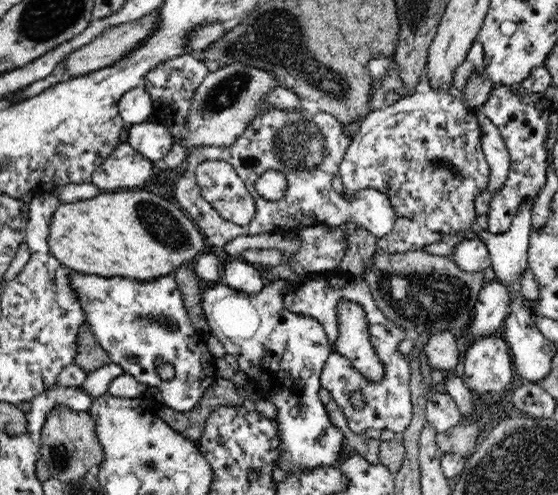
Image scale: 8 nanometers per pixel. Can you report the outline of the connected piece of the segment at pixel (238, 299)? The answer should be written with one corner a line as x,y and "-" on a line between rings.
277,279
268,283
259,295
252,296
236,291
225,283
215,283
202,289
203,311
211,327
207,335
221,341
226,353
231,353
237,359
240,370
244,371
247,379
254,385
255,393
277,408
276,422
280,435
278,467
283,475
289,475
291,471
311,471
317,467
336,467
347,449
343,432
333,426
319,399
322,367
334,346
329,342
324,328
317,319
285,309
284,296
289,294
289,289
293,287
294,281

